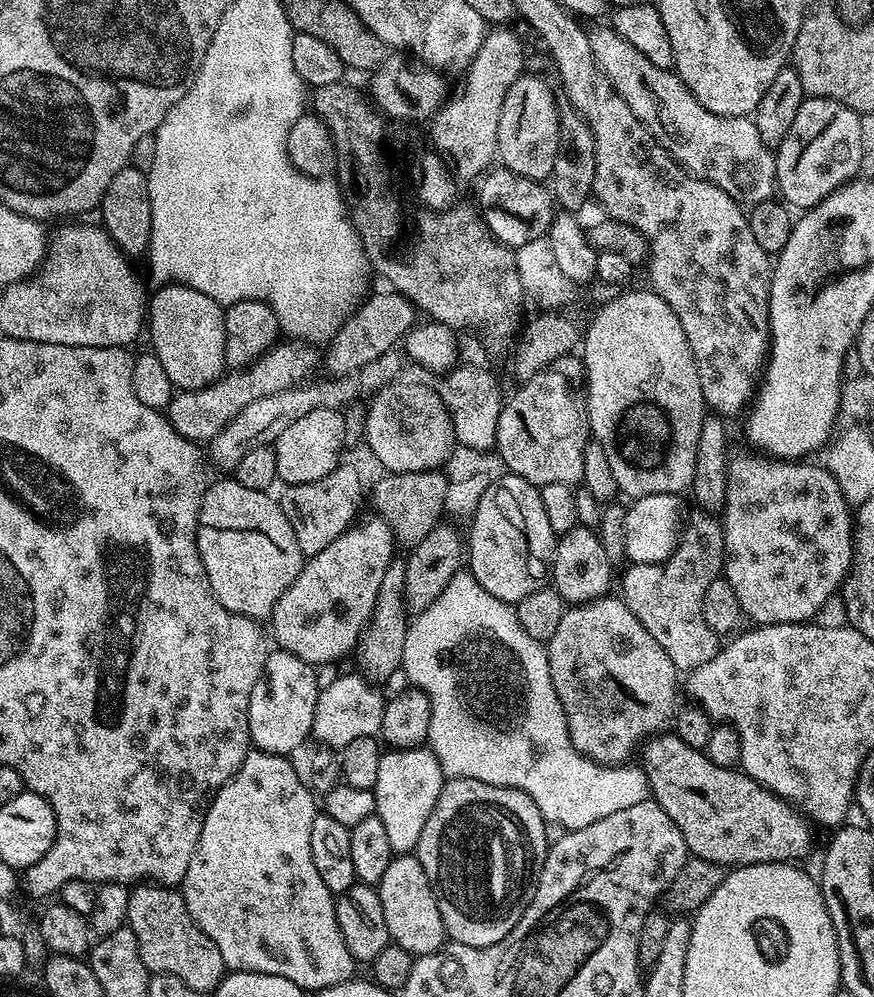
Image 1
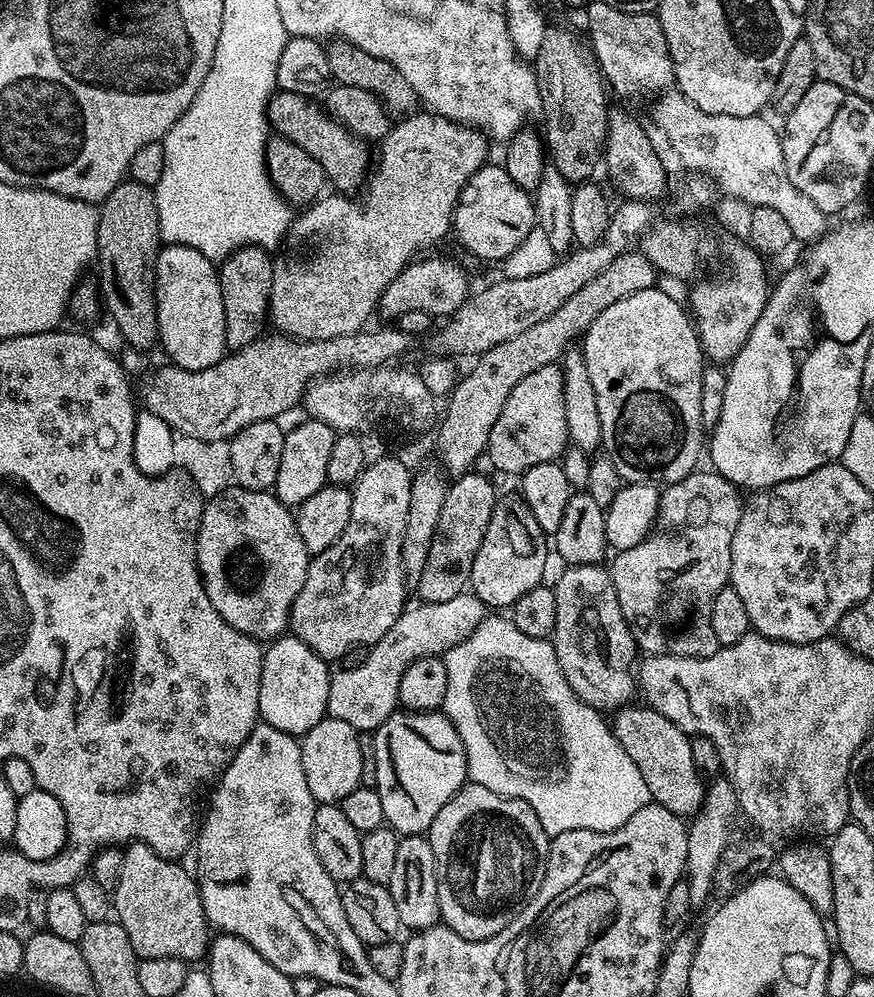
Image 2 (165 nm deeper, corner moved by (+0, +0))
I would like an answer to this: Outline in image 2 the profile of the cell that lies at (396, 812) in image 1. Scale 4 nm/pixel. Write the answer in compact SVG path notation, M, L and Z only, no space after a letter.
M397 710L388 717L387 722L381 724L378 731L375 733L376 736L376 760L380 763L380 772L384 776L388 776L392 772L392 776L396 779L396 788L383 788L379 789L380 797L382 798L382 810L384 811L384 818L387 827L393 828L401 837L406 836L419 836L427 833L428 828L434 822L434 818L438 814L438 810L442 810L442 806L446 806L446 802L452 800L452 795L455 792L459 792L464 787L468 780L468 759L464 753L464 743L462 738L458 734L458 730L455 728L452 732L452 736L448 736L448 732L444 732L444 728L440 728L440 724L432 724L432 720L440 720L440 717L444 715L443 711L433 710L428 712L428 720L424 720L424 728L412 728L408 720L416 720L415 710Z

